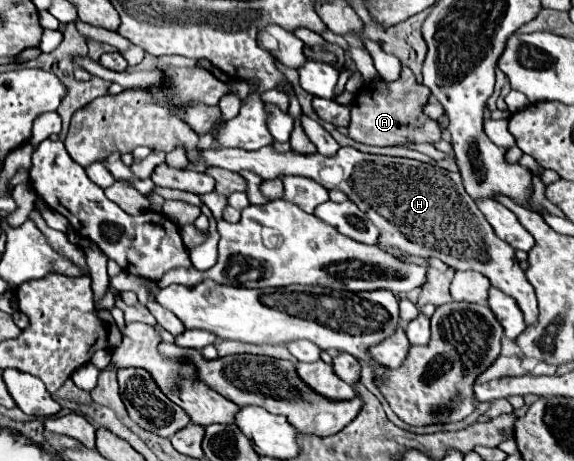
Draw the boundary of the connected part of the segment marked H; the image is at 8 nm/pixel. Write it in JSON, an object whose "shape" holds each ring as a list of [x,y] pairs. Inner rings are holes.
{"shape":[[[264,146],[256,152],[246,152],[240,148],[208,148],[194,164],[190,162],[184,170],[204,172],[208,168],[224,168],[232,172],[250,170],[264,180],[278,178],[280,174],[294,174],[312,178],[326,190],[342,190],[380,228],[382,246],[396,246],[416,258],[434,256],[454,270],[480,272],[490,280],[492,286],[500,288],[518,302],[526,324],[534,324],[538,318],[534,288],[520,268],[514,248],[498,240],[476,202],[466,194],[460,172],[448,172],[444,168],[408,158],[362,154],[348,146],[340,148],[336,156],[330,158],[322,154],[280,154],[272,146]]]}

